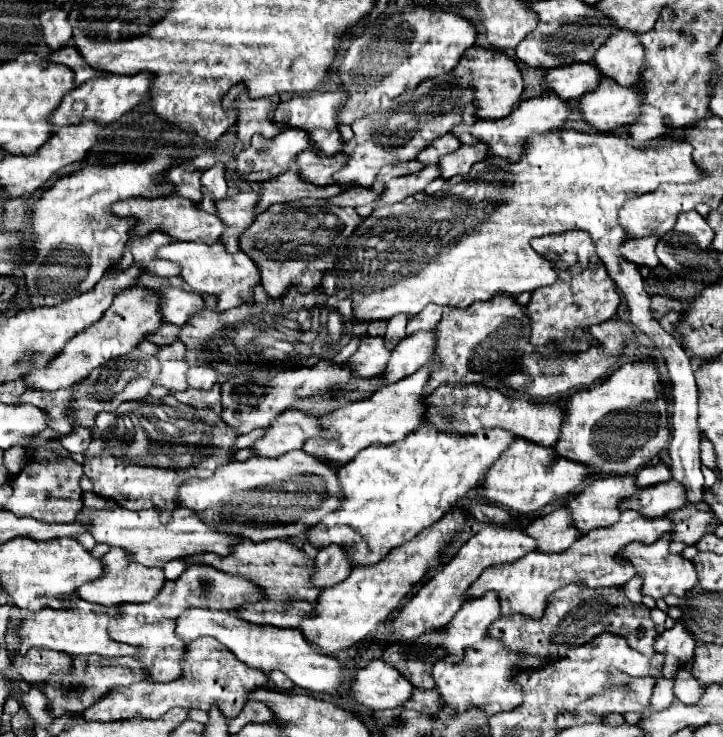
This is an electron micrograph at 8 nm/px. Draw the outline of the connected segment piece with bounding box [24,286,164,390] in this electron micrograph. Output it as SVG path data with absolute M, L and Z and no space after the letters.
M138 286L126 288L124 292L120 292L120 296L116 296L116 300L108 308L108 312L104 312L104 316L98 322L90 324L88 330L82 330L80 334L76 334L74 340L70 340L64 346L64 350L48 364L48 368L26 374L24 376L26 384L36 390L70 388L70 386L82 382L88 376L88 372L92 372L94 368L106 364L108 360L126 356L132 348L136 348L142 340L146 340L148 334L152 334L160 326L164 326L158 298L152 298L152 296L158 296L158 294L150 292L148 288L138 288Z

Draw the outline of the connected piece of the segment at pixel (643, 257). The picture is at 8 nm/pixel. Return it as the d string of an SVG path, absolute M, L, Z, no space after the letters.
M644 236L644 238L630 238L624 242L624 256L632 260L636 266L648 266L654 268L660 264L656 256L656 244L658 236Z

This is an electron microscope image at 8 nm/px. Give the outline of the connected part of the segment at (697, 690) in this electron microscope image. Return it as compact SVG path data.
M680 668L680 672L674 676L674 694L682 704L696 704L702 694L706 692L706 684L700 684L692 672Z

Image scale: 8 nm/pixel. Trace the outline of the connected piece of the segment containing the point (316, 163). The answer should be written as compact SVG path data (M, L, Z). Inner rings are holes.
M316 148L312 150L304 150L298 156L298 170L302 172L302 176L306 180L310 180L312 184L318 186L326 186L334 182L334 174L348 162L350 158L340 152L334 156L326 156L322 152L318 152Z

